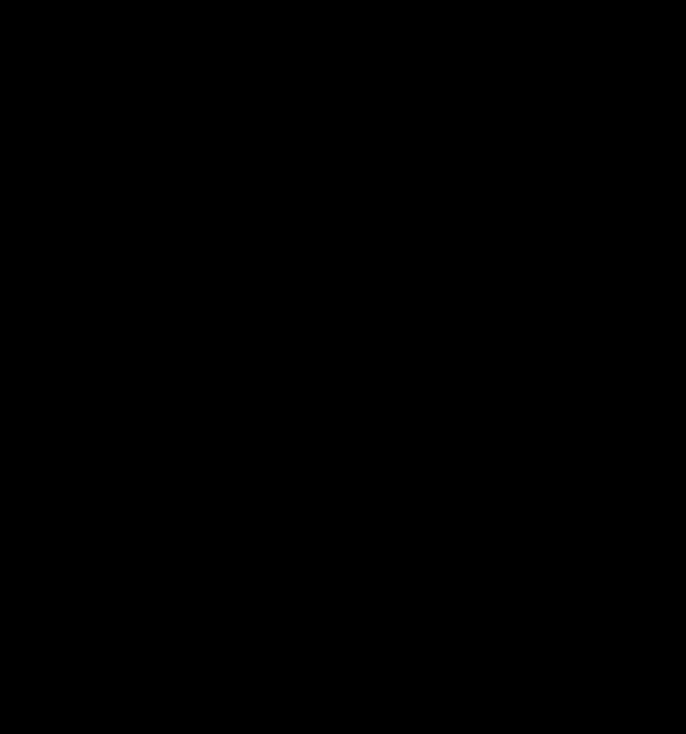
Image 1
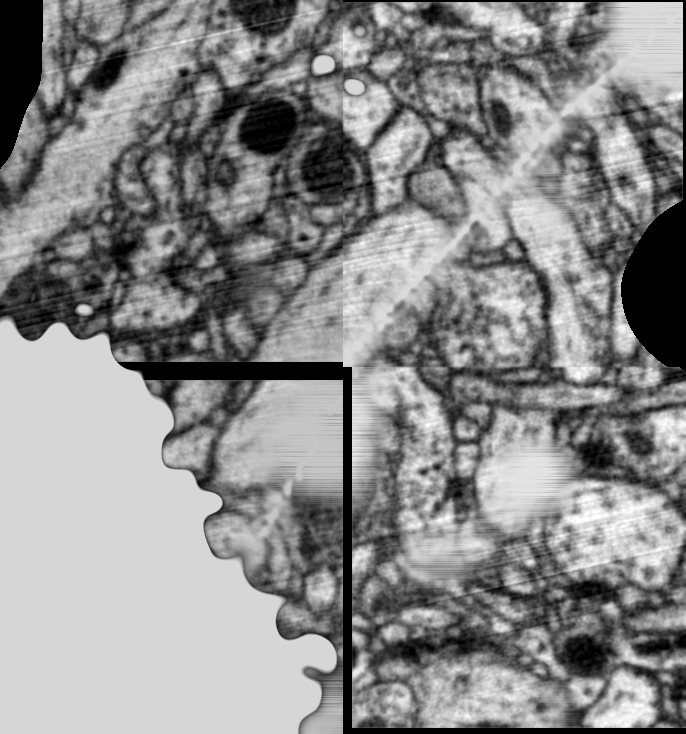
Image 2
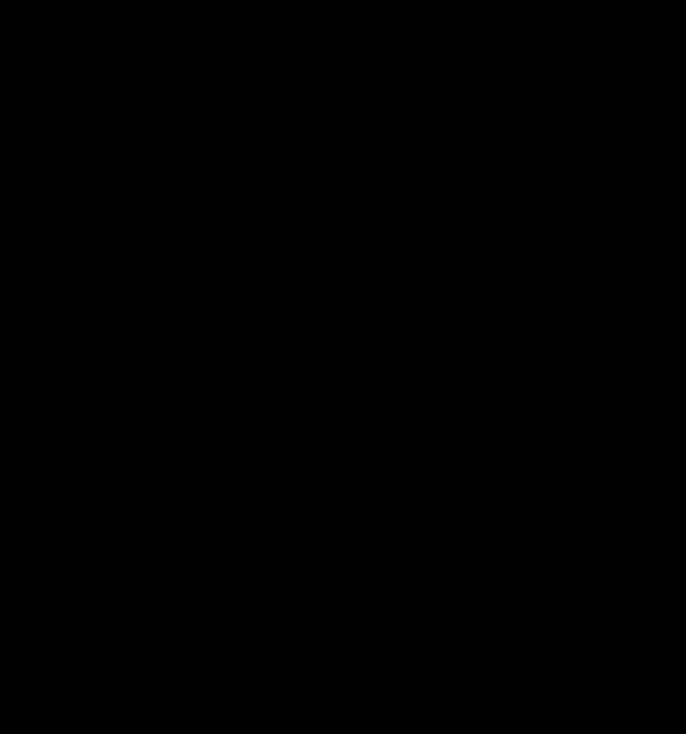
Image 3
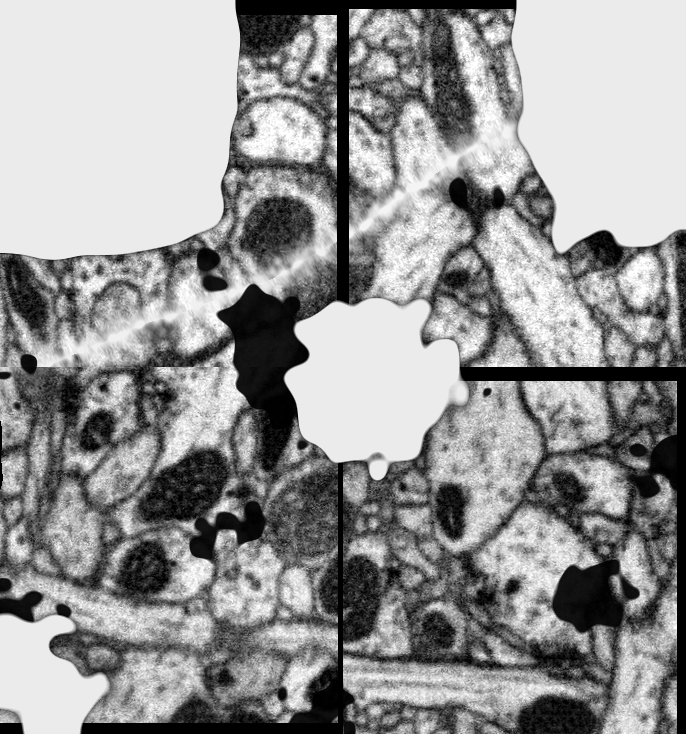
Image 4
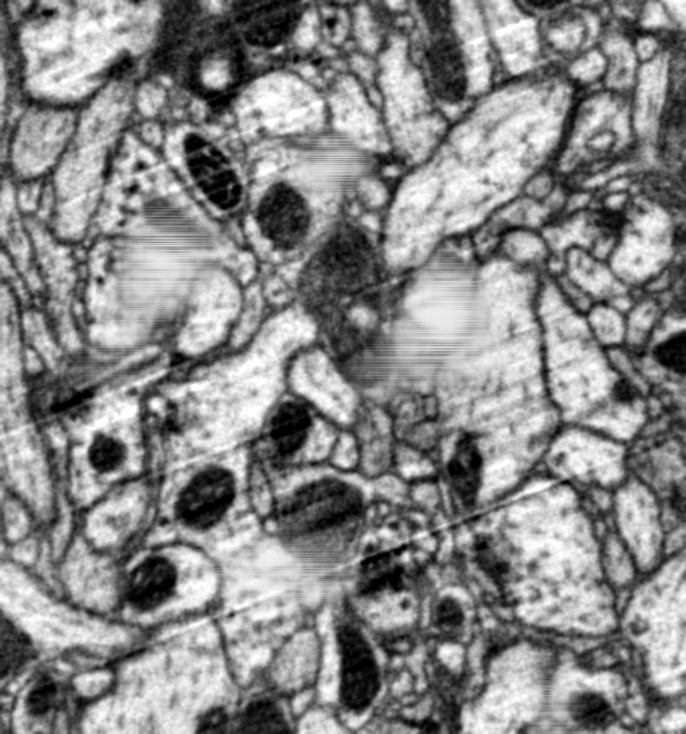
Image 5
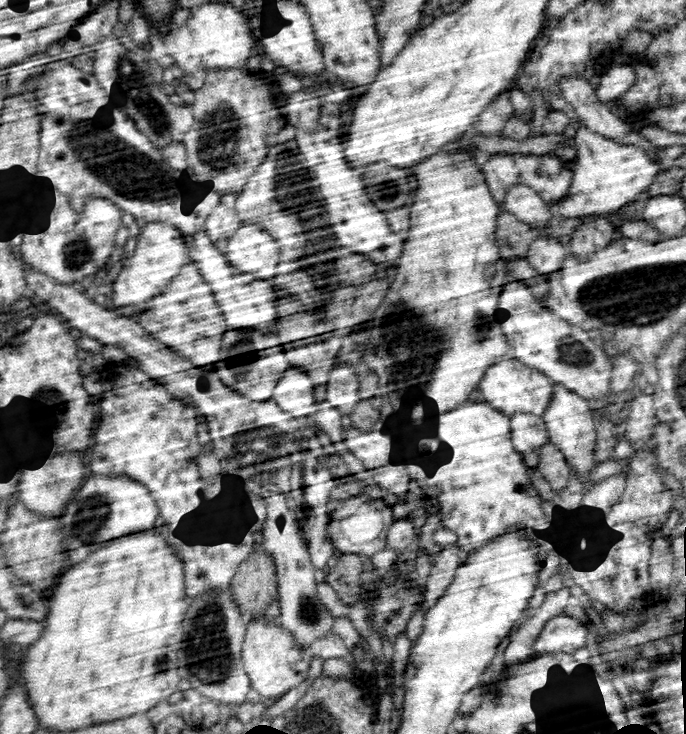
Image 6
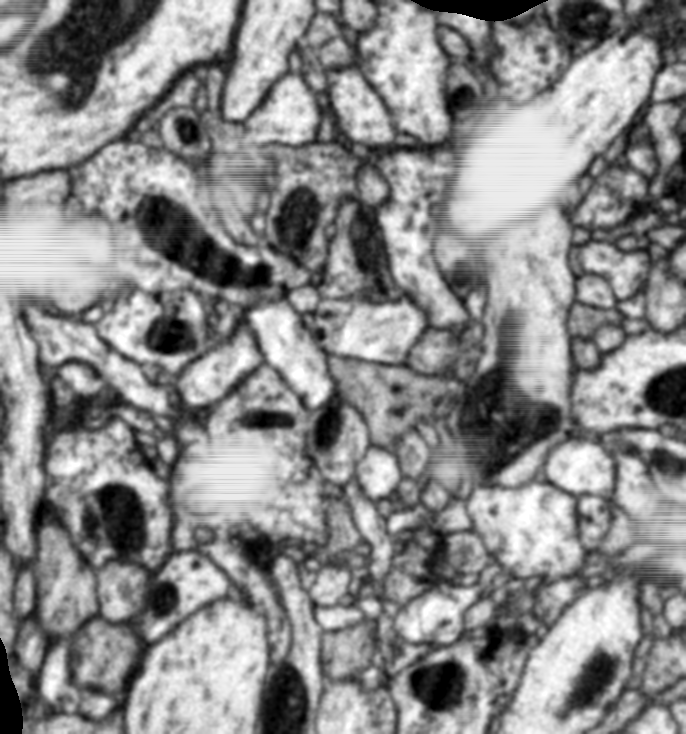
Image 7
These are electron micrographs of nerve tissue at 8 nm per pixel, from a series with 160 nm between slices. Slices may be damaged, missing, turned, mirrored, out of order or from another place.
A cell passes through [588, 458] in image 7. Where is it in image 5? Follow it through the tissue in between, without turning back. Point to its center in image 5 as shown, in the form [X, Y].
[582, 459]

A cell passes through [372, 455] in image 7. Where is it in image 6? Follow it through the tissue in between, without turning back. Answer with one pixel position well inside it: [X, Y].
[295, 393]

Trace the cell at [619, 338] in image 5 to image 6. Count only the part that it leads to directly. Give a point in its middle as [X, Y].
[548, 255]

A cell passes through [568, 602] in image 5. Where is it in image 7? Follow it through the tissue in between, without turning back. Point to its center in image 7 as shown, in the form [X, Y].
[533, 531]

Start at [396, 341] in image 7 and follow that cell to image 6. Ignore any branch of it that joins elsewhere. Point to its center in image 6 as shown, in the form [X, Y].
[251, 250]

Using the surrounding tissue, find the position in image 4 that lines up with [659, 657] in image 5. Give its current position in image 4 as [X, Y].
[639, 672]

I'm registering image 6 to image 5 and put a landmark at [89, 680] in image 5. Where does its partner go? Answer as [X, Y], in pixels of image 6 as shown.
[33, 626]

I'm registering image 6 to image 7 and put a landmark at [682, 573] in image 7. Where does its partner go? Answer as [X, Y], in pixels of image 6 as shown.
[607, 477]

